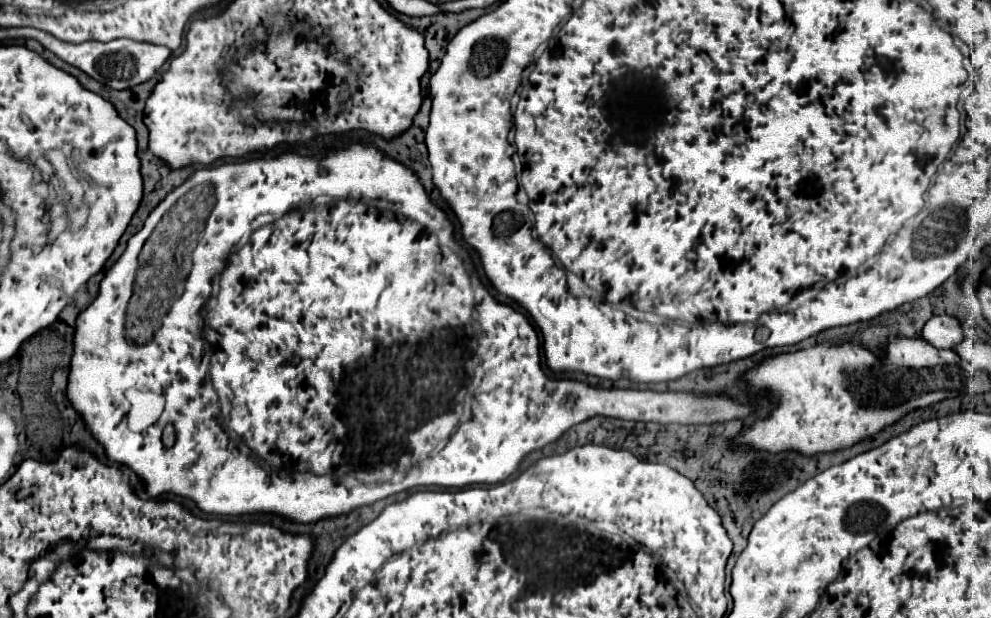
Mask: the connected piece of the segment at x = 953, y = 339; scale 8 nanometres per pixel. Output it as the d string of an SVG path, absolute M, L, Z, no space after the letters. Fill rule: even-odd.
M933 315L921 335L935 347L955 349L955 345L963 341L963 325L951 315Z

